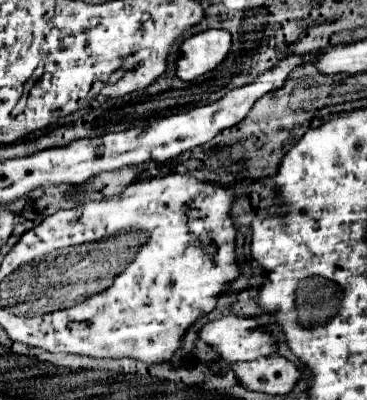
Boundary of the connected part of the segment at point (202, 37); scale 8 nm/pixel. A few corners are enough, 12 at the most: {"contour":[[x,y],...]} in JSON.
{"contour":[[228,30],[184,40],[178,78],[194,80],[228,56]]}

